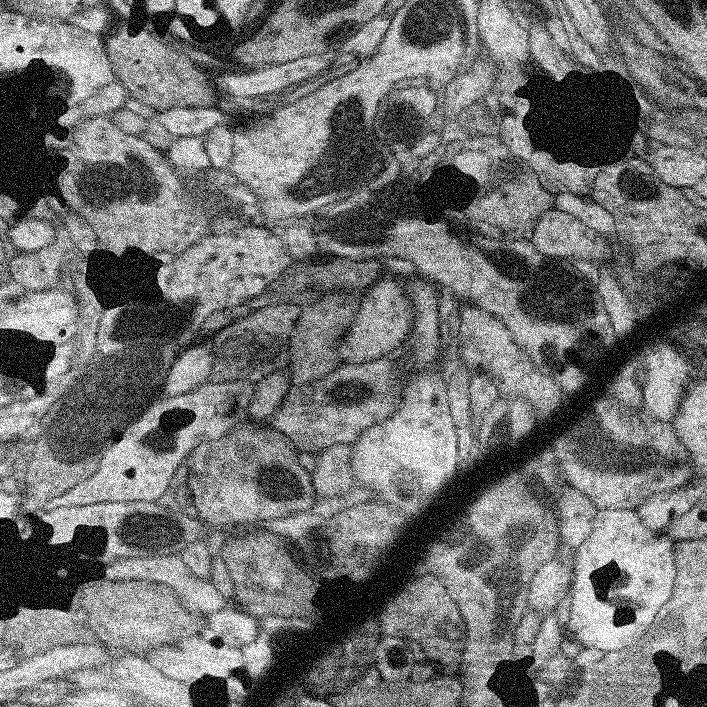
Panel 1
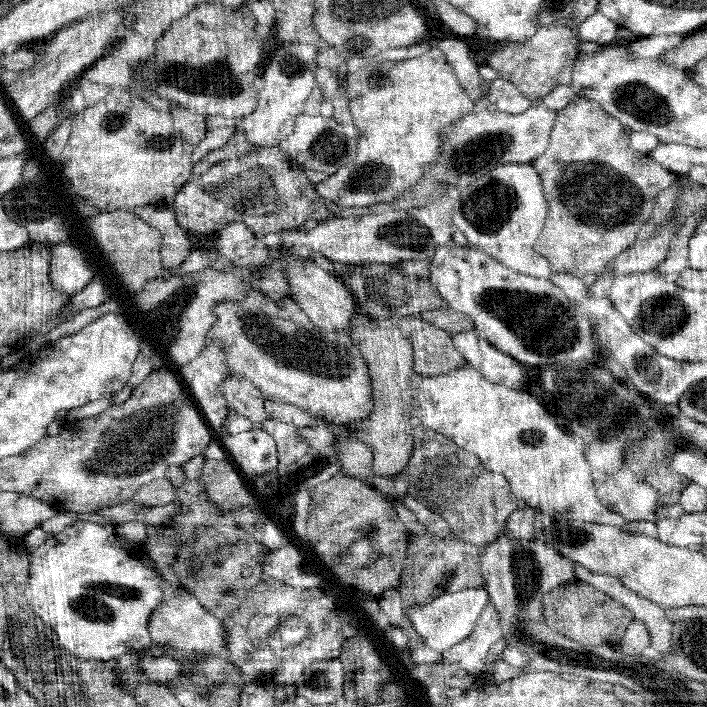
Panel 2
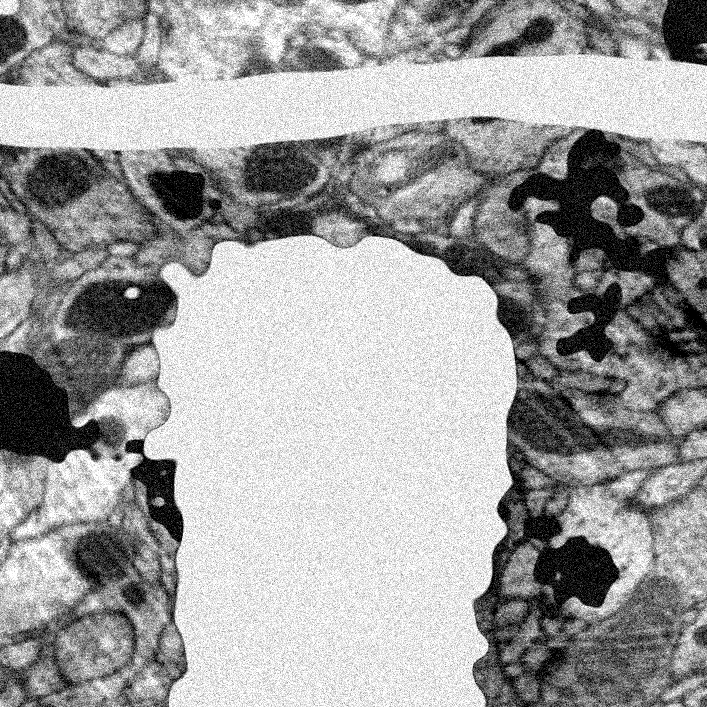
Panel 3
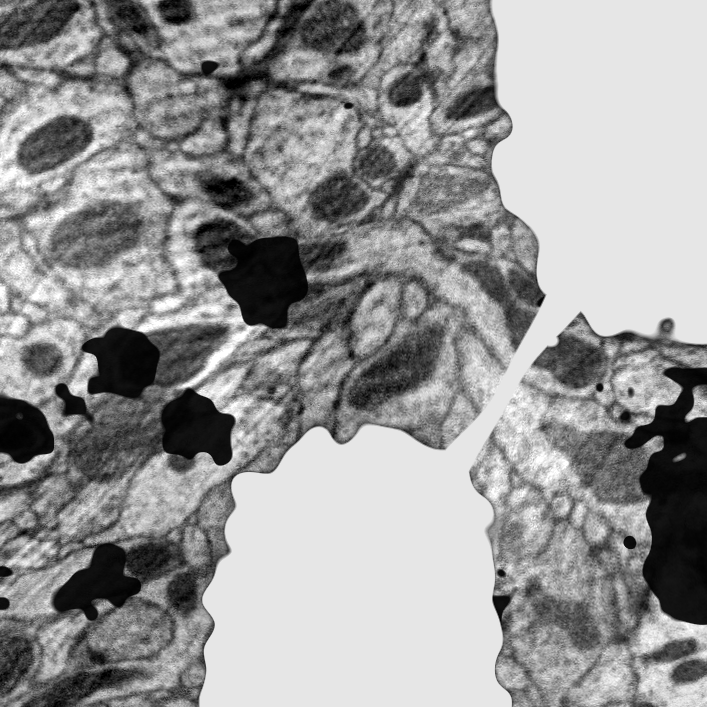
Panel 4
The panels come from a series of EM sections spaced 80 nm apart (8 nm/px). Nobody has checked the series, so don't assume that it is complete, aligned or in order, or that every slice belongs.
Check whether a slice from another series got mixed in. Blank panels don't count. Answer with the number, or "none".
none

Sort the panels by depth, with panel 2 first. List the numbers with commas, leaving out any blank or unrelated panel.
2, 4, 3, 1

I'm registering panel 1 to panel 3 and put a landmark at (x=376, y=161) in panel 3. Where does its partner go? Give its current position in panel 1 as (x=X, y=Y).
(x=454, y=159)

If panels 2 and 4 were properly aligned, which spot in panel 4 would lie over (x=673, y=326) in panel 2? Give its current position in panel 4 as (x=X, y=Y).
(x=34, y=371)

